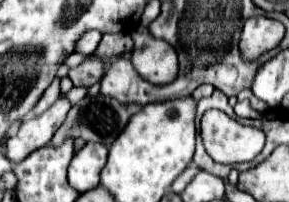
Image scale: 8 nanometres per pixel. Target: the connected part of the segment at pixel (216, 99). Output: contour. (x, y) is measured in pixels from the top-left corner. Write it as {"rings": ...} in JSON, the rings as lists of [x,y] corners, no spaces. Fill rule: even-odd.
{"rings":[[[215,91],[211,97],[205,97],[205,99],[201,99],[201,101],[197,103],[197,127],[199,127],[199,121],[201,121],[201,117],[203,117],[203,113],[205,113],[207,109],[219,109],[219,111],[227,113],[229,117],[237,119],[233,107],[229,107],[227,97],[225,97],[221,91]]]}

